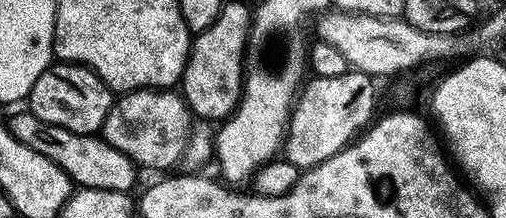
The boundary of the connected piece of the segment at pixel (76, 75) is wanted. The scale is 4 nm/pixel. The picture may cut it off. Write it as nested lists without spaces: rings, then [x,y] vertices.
[[[53,64],[51,68],[45,72],[34,84],[32,94],[26,99],[27,105],[30,107],[30,113],[38,116],[38,120],[42,120],[51,126],[58,128],[66,128],[75,134],[87,134],[96,136],[103,131],[106,116],[114,105],[113,91],[108,89],[108,85],[101,82],[87,66],[83,64]]]

